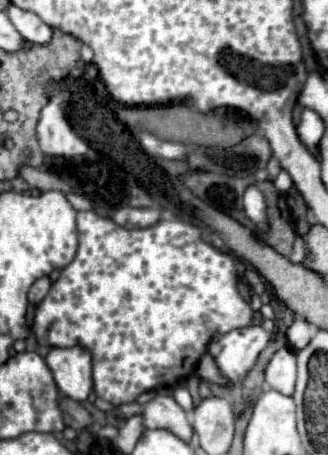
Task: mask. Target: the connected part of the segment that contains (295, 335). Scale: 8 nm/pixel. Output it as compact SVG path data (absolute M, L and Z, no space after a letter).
M295 319L291 323L291 327L287 329L287 341L289 341L291 349L295 349L295 351L303 349L309 343L309 339L311 339L309 323L305 319Z

